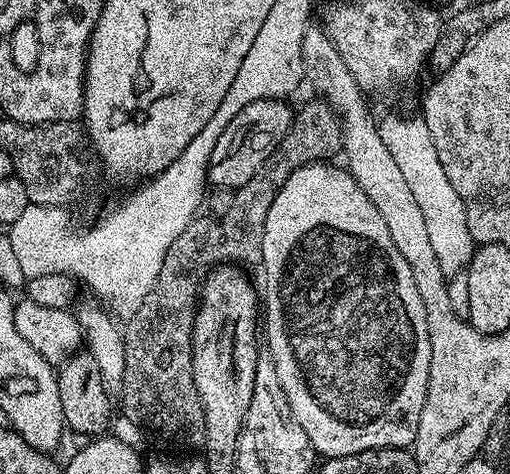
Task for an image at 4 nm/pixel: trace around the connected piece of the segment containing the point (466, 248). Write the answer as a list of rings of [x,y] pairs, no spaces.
[[[417,115],[389,117],[380,122],[379,128],[387,151],[391,151],[403,180],[411,187],[411,195],[415,195],[415,203],[423,210],[423,220],[427,223],[427,232],[443,275],[450,279],[462,276],[473,258],[475,242],[471,231],[467,231],[463,199],[459,199],[455,187],[451,187],[443,163],[439,163],[439,151],[435,151],[435,143],[431,143],[431,131],[427,131],[425,122]]]

